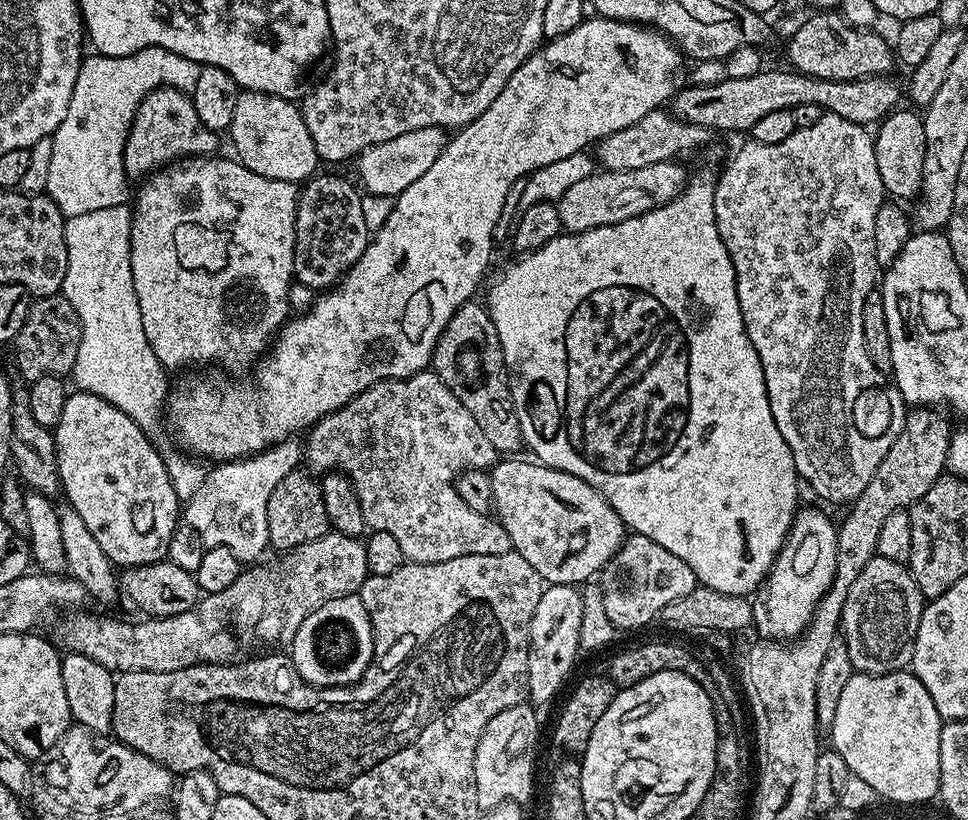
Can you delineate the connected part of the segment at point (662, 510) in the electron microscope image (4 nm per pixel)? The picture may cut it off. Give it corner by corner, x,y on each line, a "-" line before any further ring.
711,175
709,177
696,176
693,180
691,177
690,182
685,183
684,191
679,192
673,200
666,202
661,208
651,208
646,214
635,216
626,222
618,222
610,226
598,226
594,230
586,230
585,232
569,232
555,236
553,240
546,242
546,246
533,248
527,254
521,255
524,257
521,260
514,261
493,282
492,289
488,292
488,300
486,299
486,307
488,313
492,315
494,326
498,330
498,338
504,351
504,365
508,367
508,375
511,377
512,407
520,423
520,434
523,443
526,445
526,448
529,448
533,452
529,453
547,468
557,468
566,474
574,474
586,481
590,486
594,486
594,490
602,493
608,505
620,515
620,521
625,526
631,529
635,535
650,538
654,542
658,542
658,546
666,546
666,550
670,550
670,554
675,554
677,558
682,558
682,562
686,562
686,566
690,566
690,570
694,570
697,581
703,587
710,590
718,590
722,594
734,594
735,596
748,598
751,597
751,592
759,584
761,587
767,581
768,574
772,570
772,564
776,560
777,554
780,553
781,546
784,544
784,539
787,538
788,531
792,529
792,521
796,519
798,511
796,499
799,498
800,492
796,489
798,477
792,451
787,442
782,438
782,434
774,422
774,414
770,414
770,398
766,394
766,382
762,374
762,362
758,362
758,354
754,350
754,346
746,334
746,326
742,322
742,310
738,306
738,290
736,289
734,266
730,262
730,254
718,234
718,226
714,218
715,189
716,185

